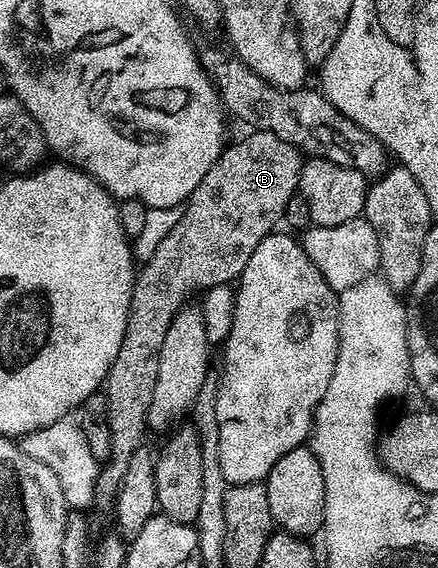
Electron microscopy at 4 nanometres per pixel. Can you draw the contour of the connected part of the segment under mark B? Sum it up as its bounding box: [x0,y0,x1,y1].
[96,130,302,500]

